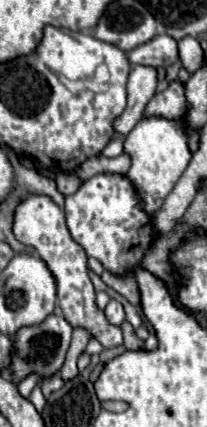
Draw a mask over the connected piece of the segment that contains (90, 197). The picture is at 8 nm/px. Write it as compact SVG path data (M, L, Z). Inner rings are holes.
M100 173L84 181L74 195L66 197L66 221L86 255L98 259L112 273L124 273L128 265L136 265L152 243L152 219L140 207L134 187L124 175Z

